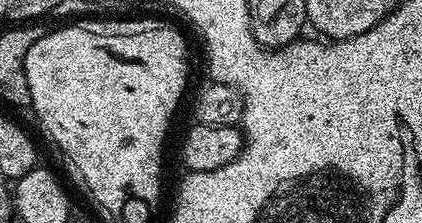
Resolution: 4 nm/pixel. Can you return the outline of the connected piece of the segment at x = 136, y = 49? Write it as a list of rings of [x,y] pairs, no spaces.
[[[93,19],[90,23],[73,21],[70,27],[57,27],[54,31],[46,30],[31,45],[27,53],[27,85],[31,89],[31,111],[37,114],[45,131],[57,142],[57,147],[70,159],[72,170],[85,171],[83,178],[89,179],[89,187],[97,191],[93,199],[101,199],[108,207],[121,207],[121,199],[125,195],[133,195],[141,199],[149,199],[154,205],[161,203],[161,162],[165,159],[165,138],[169,135],[169,122],[185,95],[185,86],[189,83],[189,47],[185,39],[169,23],[161,19]]]

